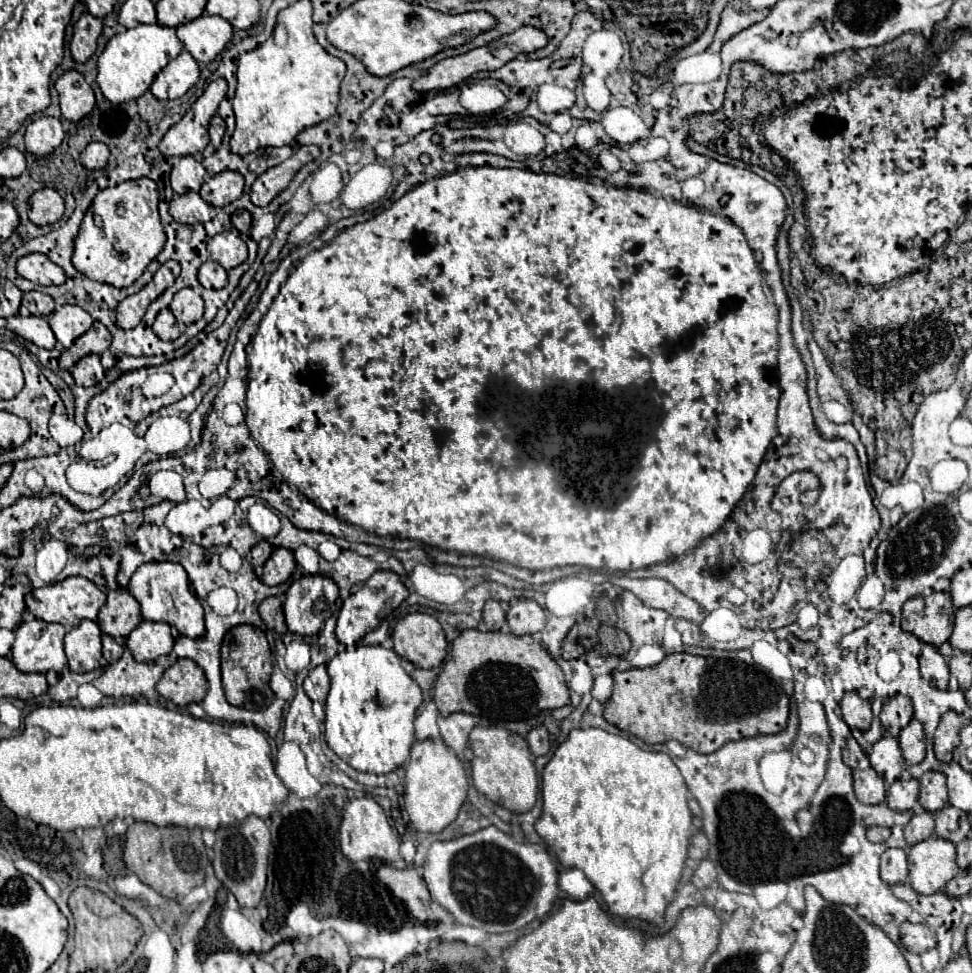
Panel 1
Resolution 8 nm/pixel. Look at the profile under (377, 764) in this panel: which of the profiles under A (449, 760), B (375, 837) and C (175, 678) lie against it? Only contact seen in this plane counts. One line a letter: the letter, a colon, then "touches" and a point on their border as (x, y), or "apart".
A: touches (409, 752)
B: apart
C: apart

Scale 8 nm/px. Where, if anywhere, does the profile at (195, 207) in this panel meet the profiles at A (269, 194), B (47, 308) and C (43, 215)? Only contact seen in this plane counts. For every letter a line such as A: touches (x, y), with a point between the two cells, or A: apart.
A: apart
B: apart
C: apart

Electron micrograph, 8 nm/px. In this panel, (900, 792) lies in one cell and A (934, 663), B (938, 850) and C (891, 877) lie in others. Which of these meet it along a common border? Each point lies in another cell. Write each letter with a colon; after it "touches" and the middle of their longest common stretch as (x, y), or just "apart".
A: apart
B: apart
C: apart

